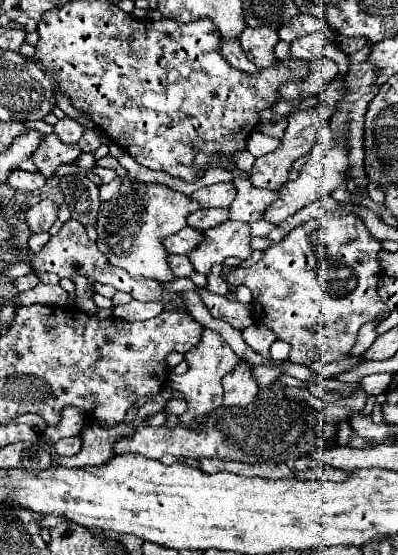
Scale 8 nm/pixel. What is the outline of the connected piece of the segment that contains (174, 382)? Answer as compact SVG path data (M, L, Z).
M203 330L203 336L199 340L197 346L193 346L193 350L189 350L185 354L185 360L189 362L189 370L183 376L177 374L169 374L169 382L167 386L183 392L185 394L185 402L187 402L187 410L185 414L181 414L181 422L185 426L197 426L199 422L205 422L207 416L221 406L221 398L223 398L223 386L221 386L221 376L229 374L229 370L237 368L237 362L241 362L241 358L229 348L229 344L213 330Z

